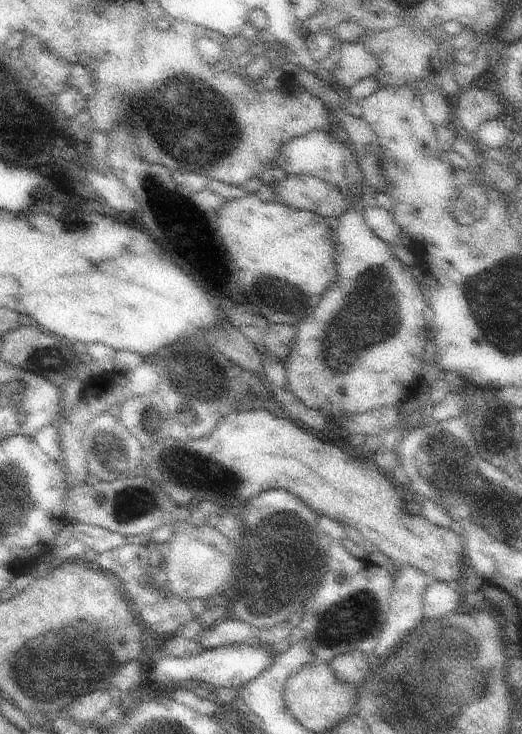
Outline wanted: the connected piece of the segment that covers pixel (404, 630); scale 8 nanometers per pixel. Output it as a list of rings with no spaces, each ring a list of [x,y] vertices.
[[[399,568],[399,576],[393,582],[393,592],[391,592],[391,602],[389,602],[389,614],[387,614],[387,628],[381,632],[379,642],[371,654],[371,660],[375,656],[385,656],[391,654],[397,644],[407,638],[425,618],[425,592],[427,592],[427,576],[421,574],[415,568]]]

